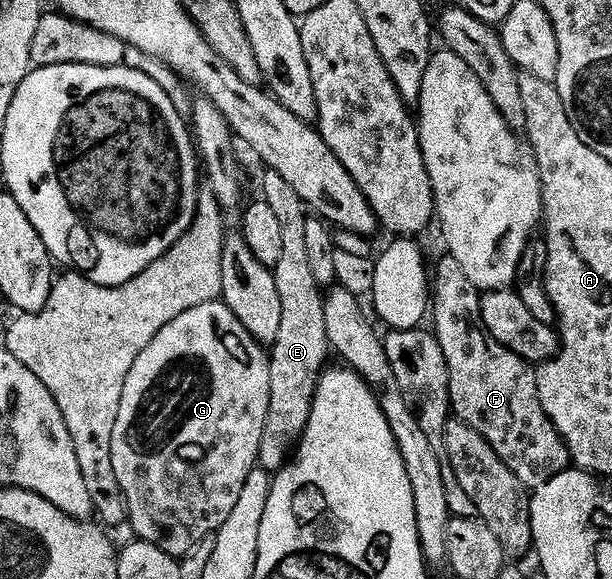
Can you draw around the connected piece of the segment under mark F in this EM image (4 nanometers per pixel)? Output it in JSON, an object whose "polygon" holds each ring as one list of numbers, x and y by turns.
{"polygon":[[447,253,442,254,442,259,437,263,437,277,433,277,431,281,431,319,432,315,431,330,436,335,447,361,449,406,452,414,482,435,487,445,495,449,503,465,507,465,507,469,511,469,511,473,515,473,515,477,519,477,519,481,526,488,543,485,543,481,555,477,555,473,566,470,571,463,569,447,561,439,539,401,539,393,535,389,536,370,485,332,481,325,479,288,467,281,467,273,463,273,459,261,455,261,455,257]]}

